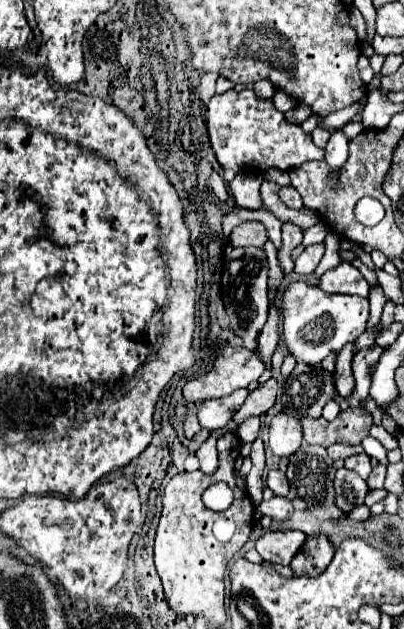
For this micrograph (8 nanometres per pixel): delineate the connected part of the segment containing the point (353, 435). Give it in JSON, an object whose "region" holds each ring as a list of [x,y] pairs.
{"region":[[[348,408],[340,410],[336,420],[328,422],[324,418],[302,418],[302,432],[308,444],[332,446],[336,442],[360,444],[370,432],[370,412]]]}

